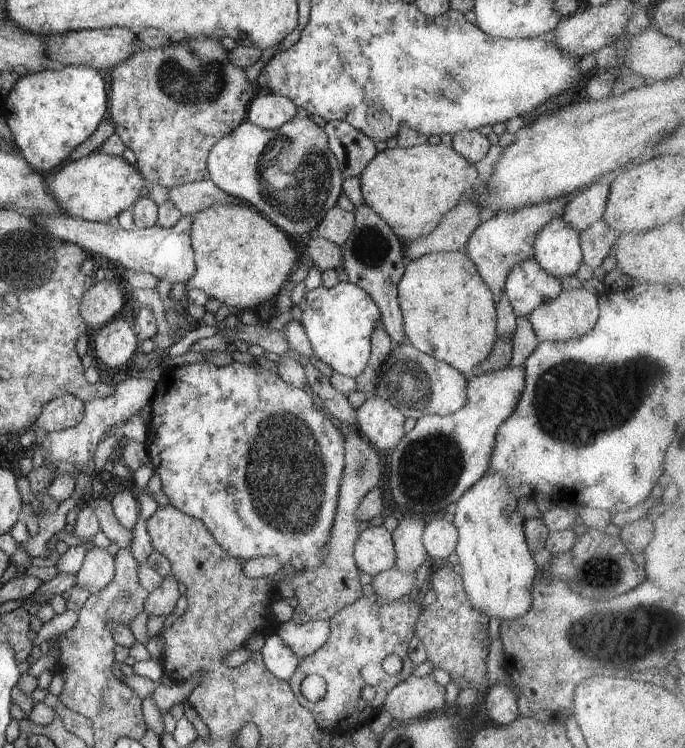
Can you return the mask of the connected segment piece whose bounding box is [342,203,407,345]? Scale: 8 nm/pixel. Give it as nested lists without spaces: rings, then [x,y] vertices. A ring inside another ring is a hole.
[[[366,203],[353,210],[355,225],[353,233],[343,244],[343,267],[350,283],[367,292],[378,305],[381,323],[390,335],[394,344],[406,341],[403,329],[403,314],[397,295],[397,284],[405,273],[407,263],[404,256],[404,242],[401,241],[387,222]]]

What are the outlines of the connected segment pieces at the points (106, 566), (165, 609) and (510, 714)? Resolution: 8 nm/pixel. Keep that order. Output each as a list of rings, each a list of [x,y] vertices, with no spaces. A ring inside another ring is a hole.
[[[93,546],[93,549],[85,556],[82,568],[75,574],[78,586],[87,588],[91,594],[103,589],[115,575],[115,558],[106,549]]]
[[[174,576],[164,577],[162,584],[146,597],[144,611],[152,616],[168,616],[176,608],[176,601],[182,592],[178,588],[178,580]]]
[[[506,681],[489,685],[485,707],[487,708],[488,720],[496,725],[505,725],[515,721],[515,718],[520,714],[517,694]]]

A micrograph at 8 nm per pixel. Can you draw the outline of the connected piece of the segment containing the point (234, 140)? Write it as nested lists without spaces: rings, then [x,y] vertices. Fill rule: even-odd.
[[[292,118],[274,130],[263,129],[248,120],[242,121],[230,134],[221,138],[210,150],[207,158],[209,179],[224,192],[248,203],[270,219],[294,240],[302,234],[314,233],[328,210],[343,196],[343,178],[339,162],[331,153],[324,129],[310,118]]]

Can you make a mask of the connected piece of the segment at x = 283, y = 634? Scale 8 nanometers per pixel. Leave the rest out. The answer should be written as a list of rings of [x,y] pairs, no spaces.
[[[290,619],[288,622],[279,623],[275,631],[298,658],[306,658],[327,641],[331,628],[329,620],[310,620],[299,624]]]

